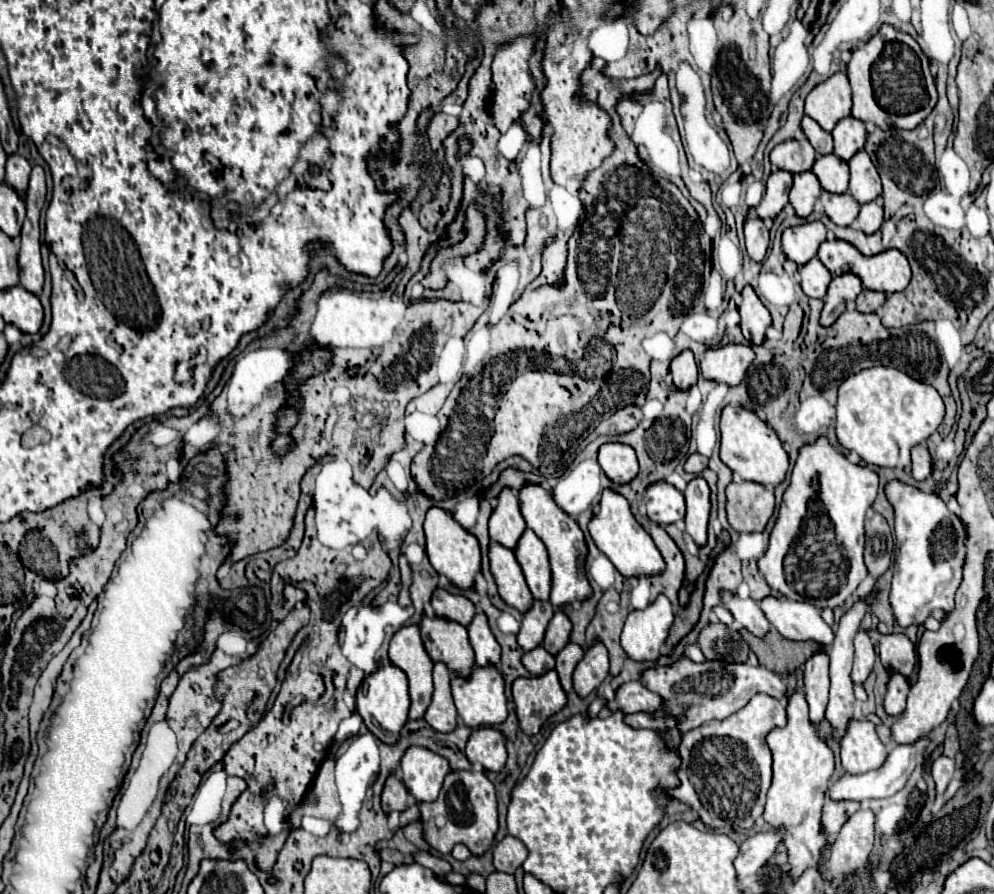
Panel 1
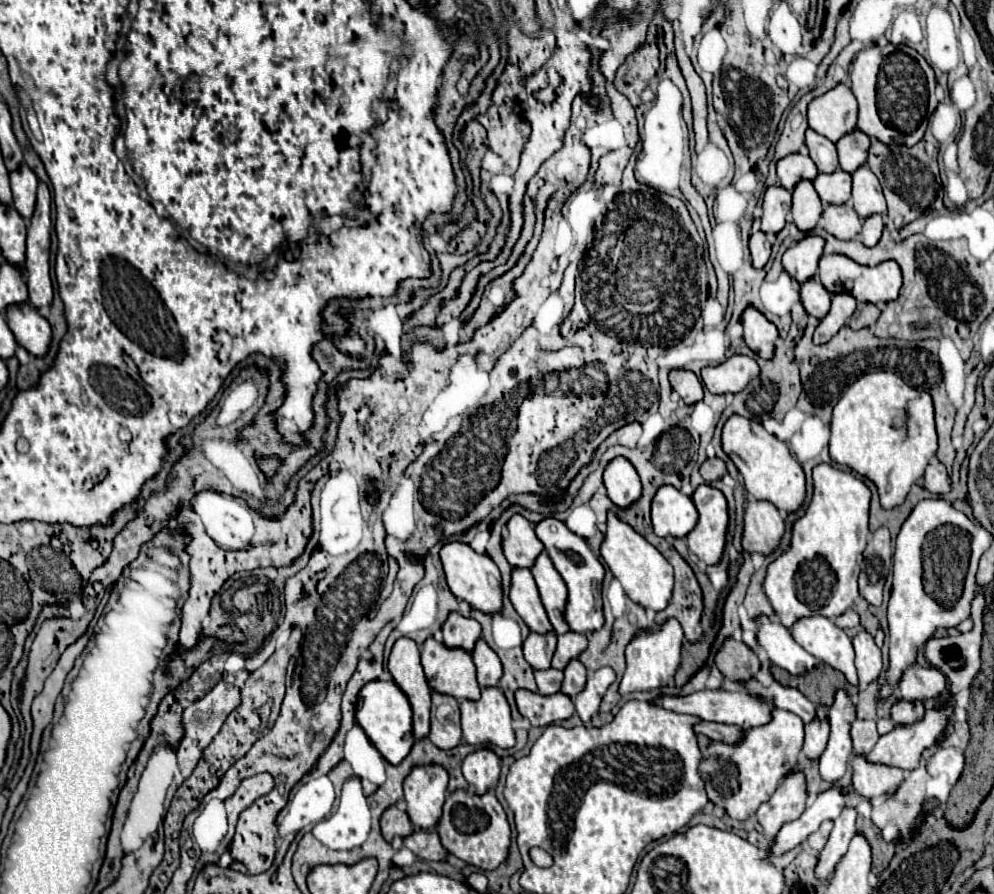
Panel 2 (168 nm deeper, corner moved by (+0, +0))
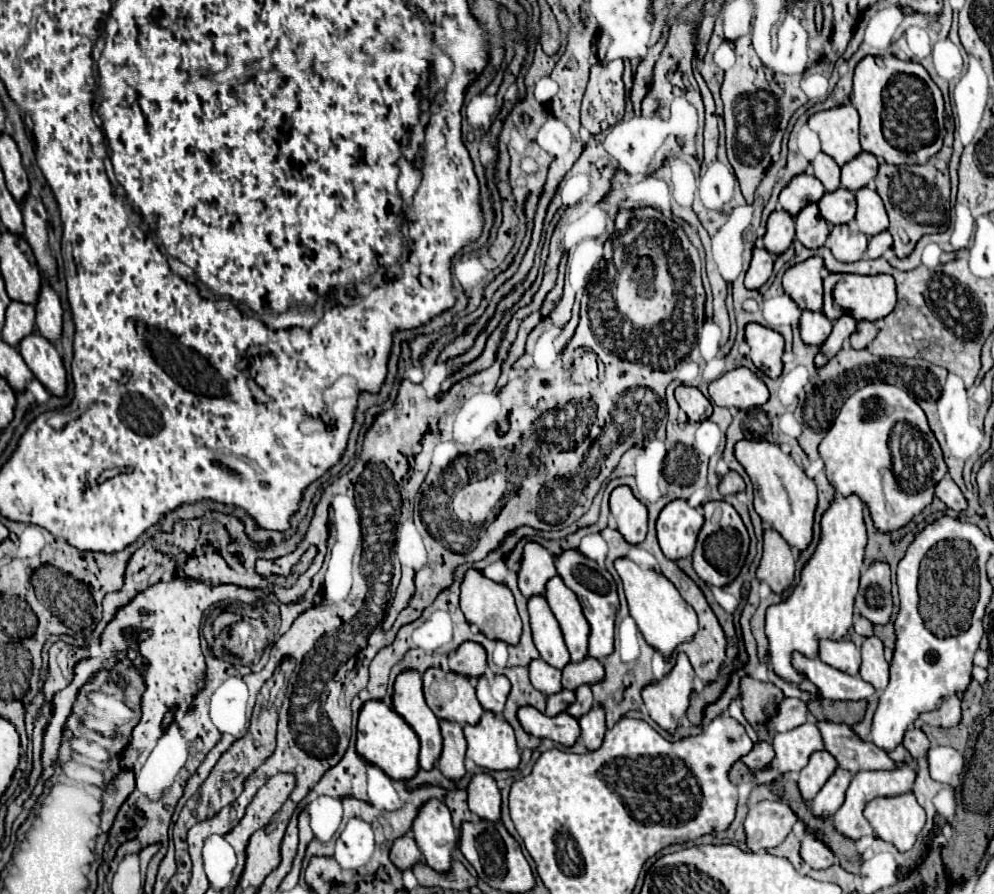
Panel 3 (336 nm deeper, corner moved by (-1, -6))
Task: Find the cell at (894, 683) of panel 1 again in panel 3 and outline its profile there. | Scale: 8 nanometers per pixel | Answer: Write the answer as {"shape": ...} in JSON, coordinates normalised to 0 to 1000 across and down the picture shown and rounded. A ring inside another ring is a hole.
{"shape":[[[923,813],[914,815],[910,827],[908,827],[908,833],[910,838],[916,842],[919,849],[927,849],[927,847],[933,847],[933,840],[935,840],[935,827],[931,824],[931,820]]]}

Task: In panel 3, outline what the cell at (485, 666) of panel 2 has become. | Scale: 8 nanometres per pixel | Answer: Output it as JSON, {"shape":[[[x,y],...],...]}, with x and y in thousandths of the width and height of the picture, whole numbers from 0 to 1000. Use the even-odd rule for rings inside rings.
{"shape":[[[486,755],[482,762],[480,762],[480,782],[484,784],[486,793],[502,800],[508,791],[508,784],[510,784],[510,777],[512,777],[512,762],[510,757],[506,755],[498,755],[496,764],[490,762],[490,757]]]}

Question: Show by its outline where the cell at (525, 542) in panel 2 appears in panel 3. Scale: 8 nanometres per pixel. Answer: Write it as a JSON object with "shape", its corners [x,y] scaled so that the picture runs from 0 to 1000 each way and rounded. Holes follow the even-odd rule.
{"shape":[[[530,607],[524,628],[522,641],[522,659],[532,670],[538,666],[548,666],[548,654],[552,648],[560,643],[558,623],[544,612],[542,607]]]}

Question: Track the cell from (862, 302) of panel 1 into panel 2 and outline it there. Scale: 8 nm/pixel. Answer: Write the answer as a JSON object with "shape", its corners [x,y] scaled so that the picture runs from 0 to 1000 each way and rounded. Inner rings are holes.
{"shape":[[[863,339],[861,348],[859,348],[857,357],[855,357],[855,366],[857,368],[877,366],[883,355],[885,355],[885,346],[879,339]]]}

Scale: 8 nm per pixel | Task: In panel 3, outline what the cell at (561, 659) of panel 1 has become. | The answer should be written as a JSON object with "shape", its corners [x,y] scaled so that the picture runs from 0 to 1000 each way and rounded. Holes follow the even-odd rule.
{"shape":[[[587,766],[587,768],[580,771],[578,777],[580,777],[580,784],[578,784],[578,789],[574,789],[574,791],[570,793],[570,798],[572,798],[574,802],[582,804],[582,802],[587,802],[589,798],[595,795],[595,791],[597,791],[597,775],[595,775],[595,771],[593,771],[591,766]]]}

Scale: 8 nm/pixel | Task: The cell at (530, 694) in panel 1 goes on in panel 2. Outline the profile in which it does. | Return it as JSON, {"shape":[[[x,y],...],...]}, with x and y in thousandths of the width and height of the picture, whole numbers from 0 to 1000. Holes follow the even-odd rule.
{"shape":[[[519,773],[521,795],[533,804],[535,813],[549,813],[557,806],[565,806],[575,802],[577,786],[567,775],[543,777],[537,773]]]}

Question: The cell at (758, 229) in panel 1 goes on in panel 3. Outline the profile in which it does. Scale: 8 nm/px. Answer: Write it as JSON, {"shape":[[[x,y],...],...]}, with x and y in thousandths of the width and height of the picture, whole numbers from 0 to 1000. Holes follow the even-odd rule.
{"shape":[[[760,279],[758,290],[754,296],[754,303],[749,308],[749,321],[752,323],[764,323],[772,317],[772,312],[778,305],[778,290],[770,279]]]}

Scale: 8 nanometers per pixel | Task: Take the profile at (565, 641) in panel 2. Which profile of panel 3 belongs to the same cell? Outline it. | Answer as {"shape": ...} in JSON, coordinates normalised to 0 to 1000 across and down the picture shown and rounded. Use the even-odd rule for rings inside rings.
{"shape":[[[591,735],[585,742],[572,742],[566,748],[566,768],[572,773],[582,771],[585,766],[601,766],[609,760],[609,748],[605,739]]]}

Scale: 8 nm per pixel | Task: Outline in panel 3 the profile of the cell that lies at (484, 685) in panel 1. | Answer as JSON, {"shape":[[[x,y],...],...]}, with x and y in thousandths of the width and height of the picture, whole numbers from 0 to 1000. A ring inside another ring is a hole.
{"shape":[[[488,795],[480,811],[468,811],[470,847],[484,860],[514,862],[522,858],[524,840],[520,836],[516,813],[506,800]]]}

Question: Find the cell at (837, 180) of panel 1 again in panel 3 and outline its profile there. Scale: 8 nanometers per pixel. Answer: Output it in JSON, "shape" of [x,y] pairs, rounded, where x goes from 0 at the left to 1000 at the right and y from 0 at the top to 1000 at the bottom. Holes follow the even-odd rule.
{"shape":[[[852,211],[830,216],[824,225],[824,234],[834,252],[850,252],[860,243],[860,218]]]}

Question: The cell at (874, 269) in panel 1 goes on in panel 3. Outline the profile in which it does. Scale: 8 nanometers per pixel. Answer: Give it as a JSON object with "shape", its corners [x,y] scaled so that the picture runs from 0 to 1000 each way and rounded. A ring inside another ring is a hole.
{"shape":[[[834,308],[830,310],[830,339],[828,339],[828,352],[834,359],[840,359],[842,355],[854,350],[860,359],[882,359],[892,355],[900,343],[902,330],[900,330],[900,314],[896,308]]]}

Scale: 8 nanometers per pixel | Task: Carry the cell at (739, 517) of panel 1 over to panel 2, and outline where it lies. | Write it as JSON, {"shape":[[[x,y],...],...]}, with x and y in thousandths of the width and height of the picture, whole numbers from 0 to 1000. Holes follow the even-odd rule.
{"shape":[[[751,556],[748,560],[748,594],[746,612],[748,616],[763,616],[775,621],[789,596],[789,581],[785,572],[773,560],[763,560]]]}

